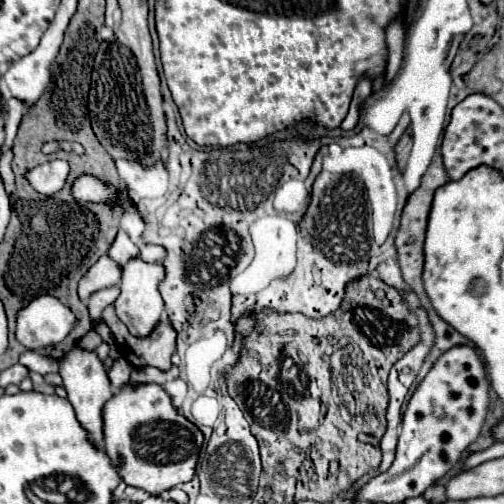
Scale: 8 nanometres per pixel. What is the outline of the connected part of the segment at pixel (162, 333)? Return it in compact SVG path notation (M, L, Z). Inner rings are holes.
M113 305L103 309L101 319L107 323L111 333L115 335L121 355L129 363L133 363L135 367L155 365L163 371L171 367L171 355L175 353L177 331L173 329L169 319L159 321L159 325L155 325L155 333L151 333L151 337L131 337L129 329L119 321L119 317L115 317Z

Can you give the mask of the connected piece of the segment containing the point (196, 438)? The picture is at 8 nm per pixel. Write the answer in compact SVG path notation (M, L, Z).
M125 383L103 407L105 449L113 461L123 457L119 469L127 485L139 487L151 495L161 495L169 487L191 481L195 475L197 455L203 443L203 433L177 409L163 385Z

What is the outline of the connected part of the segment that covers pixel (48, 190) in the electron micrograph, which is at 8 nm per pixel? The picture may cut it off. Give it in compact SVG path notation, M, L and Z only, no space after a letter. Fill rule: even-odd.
M55 159L43 165L37 165L35 169L29 169L26 178L38 193L48 197L63 188L67 173L69 173L67 161Z

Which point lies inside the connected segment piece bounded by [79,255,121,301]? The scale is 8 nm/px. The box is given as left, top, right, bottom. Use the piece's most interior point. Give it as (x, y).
(105, 272)

